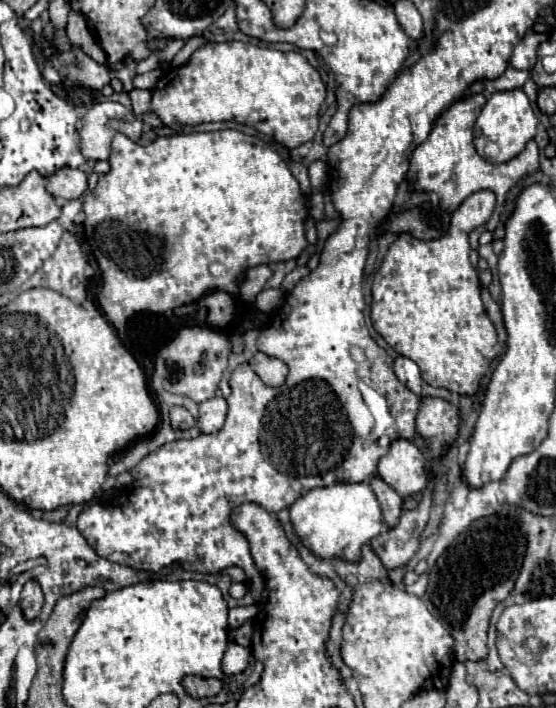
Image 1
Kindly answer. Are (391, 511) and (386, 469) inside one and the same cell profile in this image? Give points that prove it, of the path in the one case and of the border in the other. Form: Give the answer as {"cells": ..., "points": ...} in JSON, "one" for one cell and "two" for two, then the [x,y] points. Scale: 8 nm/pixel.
{"cells":"two","points":[[376,475],[404,499]]}

